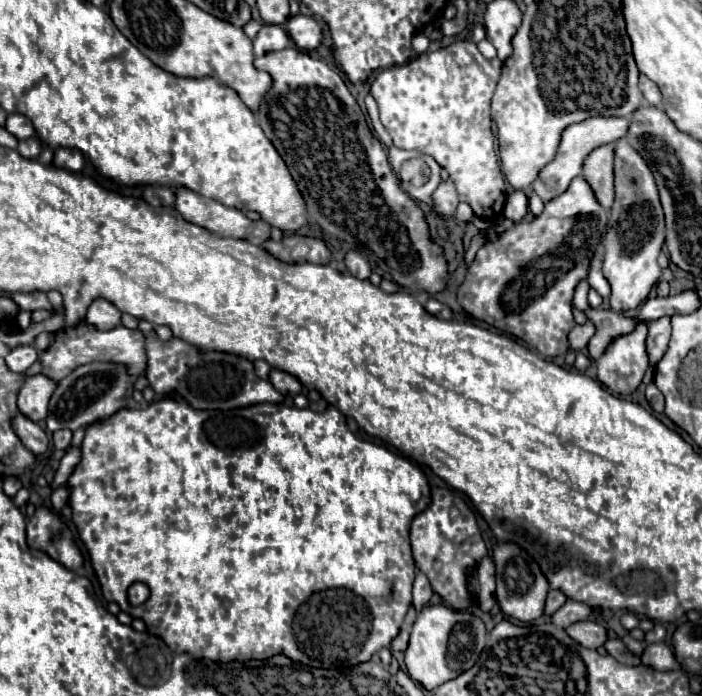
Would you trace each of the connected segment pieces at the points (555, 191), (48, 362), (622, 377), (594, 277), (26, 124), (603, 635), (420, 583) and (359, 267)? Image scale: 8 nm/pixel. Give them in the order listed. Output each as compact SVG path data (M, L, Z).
M591 117L591 119L585 119L581 123L573 123L569 127L565 127L565 131L561 133L561 143L559 143L559 149L557 149L557 155L555 159L545 165L539 173L539 177L535 179L533 183L533 189L535 193L543 199L543 201L551 201L555 199L557 195L561 195L569 183L573 181L573 177L577 177L581 173L581 165L583 165L583 159L597 147L601 145L607 145L607 143L613 143L621 137L627 135L627 129L629 129L629 121L623 119L623 117Z
M81 323L73 329L57 333L55 343L43 355L39 355L39 359L43 363L43 375L47 375L55 381L61 381L75 367L91 363L91 361L123 363L123 365L127 365L131 375L139 377L145 373L145 365L147 365L145 337L139 329L127 329L123 325L117 325L115 329L109 329L109 331L99 331L99 329L93 329L93 325L89 325L89 323Z
M641 323L633 333L615 339L607 351L595 361L597 379L615 393L631 395L641 385L641 379L649 367L645 351L647 327Z
M595 253L593 261L591 261L591 273L589 273L589 279L587 281L589 281L591 289L595 289L603 299L607 299L611 295L609 281L601 273L601 253Z
M9 113L5 129L9 133L13 133L17 139L29 139L29 137L35 135L33 123L25 115L21 115L21 113Z
M577 621L573 625L567 625L565 631L569 637L573 637L579 645L585 645L589 649L597 649L607 641L607 629L595 621Z
M417 571L417 577L415 577L415 583L413 583L413 605L417 611L421 611L429 599L433 597L433 589L429 585L429 579L425 577L425 573Z
M349 251L347 257L345 257L345 265L349 269L349 273L357 279L369 279L371 275L371 269L369 269L369 263L364 256L359 255L357 251Z

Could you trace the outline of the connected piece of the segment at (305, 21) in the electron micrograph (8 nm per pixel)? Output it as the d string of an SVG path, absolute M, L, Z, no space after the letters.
M301 13L291 15L285 25L287 25L287 31L289 31L291 39L295 41L295 45L305 51L315 49L323 41L323 29L313 17L307 17Z

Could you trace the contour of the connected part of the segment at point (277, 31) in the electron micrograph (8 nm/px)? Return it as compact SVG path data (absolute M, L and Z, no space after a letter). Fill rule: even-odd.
M263 25L261 31L257 33L253 47L255 47L255 57L261 57L269 51L279 51L285 49L289 43L289 35L281 25Z

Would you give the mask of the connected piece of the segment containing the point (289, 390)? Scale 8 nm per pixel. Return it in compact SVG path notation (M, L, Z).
M271 369L269 381L271 381L271 385L273 385L279 393L291 395L291 397L299 395L301 389L303 389L303 385L301 385L293 375L289 375L289 373L285 373L285 371L279 371L279 369Z

